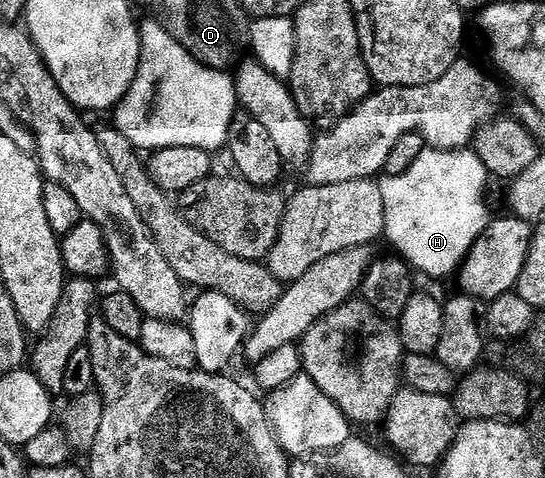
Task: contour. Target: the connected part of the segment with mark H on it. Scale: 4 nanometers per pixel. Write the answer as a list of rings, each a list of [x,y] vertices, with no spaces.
[[[429,146],[421,154],[421,158],[417,158],[417,162],[413,162],[413,166],[405,170],[405,174],[384,175],[378,181],[381,199],[385,201],[385,240],[395,247],[392,249],[402,256],[416,273],[454,277],[463,267],[463,261],[467,259],[489,223],[487,181],[487,170],[475,151],[443,152]]]

